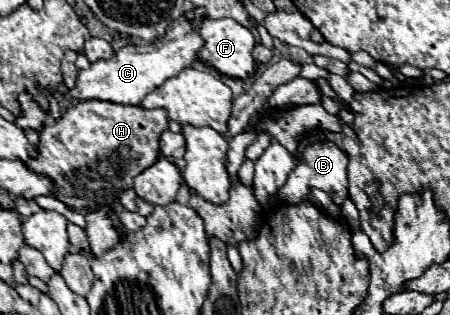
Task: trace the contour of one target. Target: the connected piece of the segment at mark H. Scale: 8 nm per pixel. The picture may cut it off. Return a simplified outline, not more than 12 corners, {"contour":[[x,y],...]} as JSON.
{"contour":[[81,100],[33,172],[69,208],[119,202],[159,156],[163,108]]}

